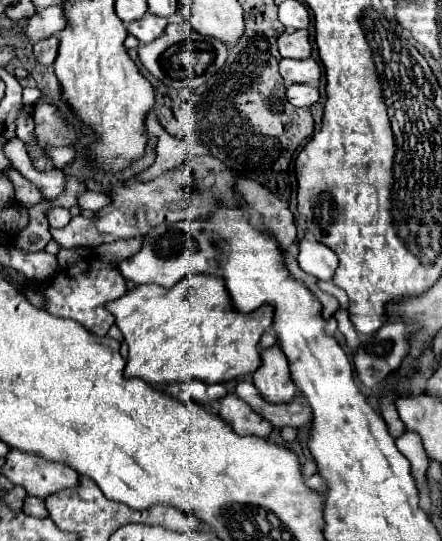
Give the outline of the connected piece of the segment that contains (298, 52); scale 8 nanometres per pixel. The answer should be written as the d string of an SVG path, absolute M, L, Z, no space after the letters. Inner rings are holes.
M290 31L282 33L278 37L278 51L282 57L290 59L308 59L312 53L310 41L308 41L308 31Z

